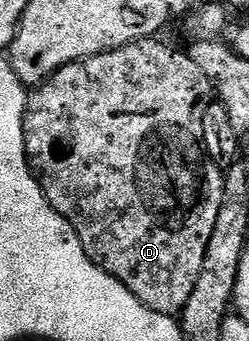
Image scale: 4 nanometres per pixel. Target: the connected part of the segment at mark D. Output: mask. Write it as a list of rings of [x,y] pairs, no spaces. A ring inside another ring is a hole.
[[[149,38],[62,66],[31,93],[26,109],[28,159],[50,206],[58,210],[66,222],[70,222],[74,234],[78,234],[78,242],[82,242],[82,250],[86,250],[92,264],[118,278],[118,282],[122,282],[122,286],[126,286],[126,290],[130,290],[138,302],[150,306],[150,310],[158,314],[173,318],[179,317],[186,302],[190,302],[190,294],[194,294],[194,286],[198,286],[198,274],[202,274],[202,258],[206,258],[206,246],[210,246],[210,234],[214,234],[214,222],[218,222],[218,206],[222,206],[224,172],[213,160],[209,160],[204,151],[204,116],[213,100],[212,84],[206,74],[198,70],[187,51],[179,52],[163,44],[160,38]]]

